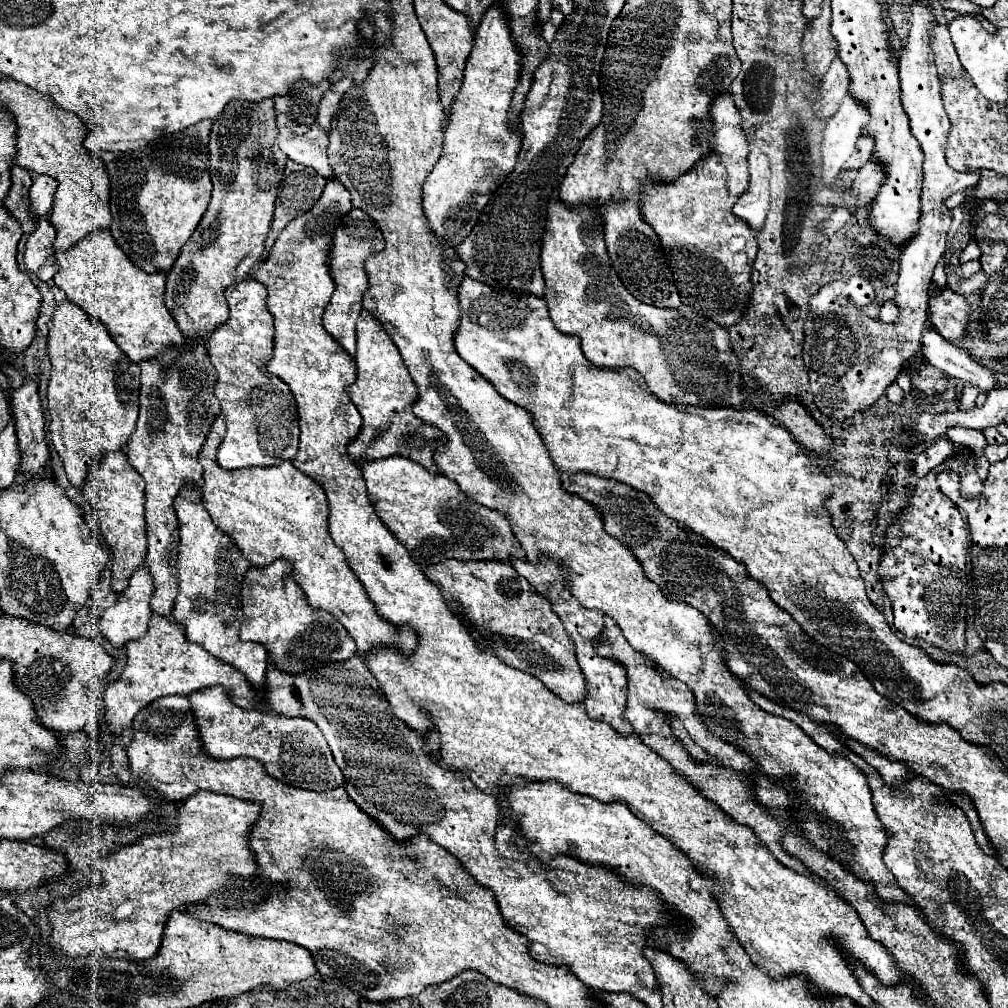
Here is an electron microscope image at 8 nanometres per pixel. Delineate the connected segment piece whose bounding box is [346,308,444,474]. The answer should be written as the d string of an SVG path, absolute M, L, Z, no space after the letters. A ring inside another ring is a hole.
M362 308L356 322L356 342L358 342L356 382L346 390L350 400L358 408L364 424L356 440L350 444L350 456L354 456L354 460L360 462L398 454L420 462L432 474L438 472L438 466L434 464L432 456L438 442L444 440L444 434L436 426L426 424L412 412L412 404L418 398L418 390L412 384L412 378L402 362L396 344L382 328L382 324L374 318L374 314L368 312L366 308ZM386 422L390 422L390 426L384 430Z

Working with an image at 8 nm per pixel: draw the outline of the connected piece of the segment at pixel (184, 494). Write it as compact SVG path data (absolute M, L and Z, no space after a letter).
M188 482L176 496L174 502L178 528L180 528L180 546L178 546L178 596L174 602L172 616L178 624L184 626L186 638L200 644L204 650L216 658L232 664L246 674L248 682L258 688L264 686L268 652L258 642L242 642L238 638L242 622L242 604L240 588L250 562L244 560L242 552L222 532L206 512L202 504L202 492L194 482Z

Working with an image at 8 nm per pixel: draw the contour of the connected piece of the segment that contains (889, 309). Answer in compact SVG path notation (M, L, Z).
M888 300L888 302L884 302L884 304L882 304L878 320L880 320L880 322L886 322L886 324L888 324L888 322L896 322L896 320L898 320L898 308L896 308L896 304L894 304L892 300Z

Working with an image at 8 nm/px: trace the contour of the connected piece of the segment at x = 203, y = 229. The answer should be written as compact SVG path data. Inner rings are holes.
M232 100L222 114L214 120L210 132L210 174L214 182L212 200L208 210L204 212L198 228L190 236L190 240L182 246L174 268L166 274L166 308L170 310L172 318L176 320L178 328L190 338L198 340L206 334L212 334L218 324L228 318L228 304L224 298L224 288L232 282L240 282L240 278L248 278L252 266L260 260L264 252L266 234L270 232L272 216L274 216L274 198L278 192L278 184L284 174L286 154L280 150L276 142L276 112L274 100L260 100L260 102L244 102Z

